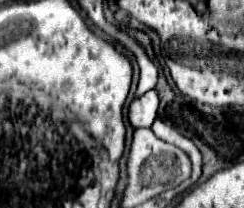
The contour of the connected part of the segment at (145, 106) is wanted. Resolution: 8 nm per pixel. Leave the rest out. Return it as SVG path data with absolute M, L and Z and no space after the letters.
M156 89L134 99L132 105L128 107L128 119L132 127L150 127L158 115L158 105L160 105L160 97Z

